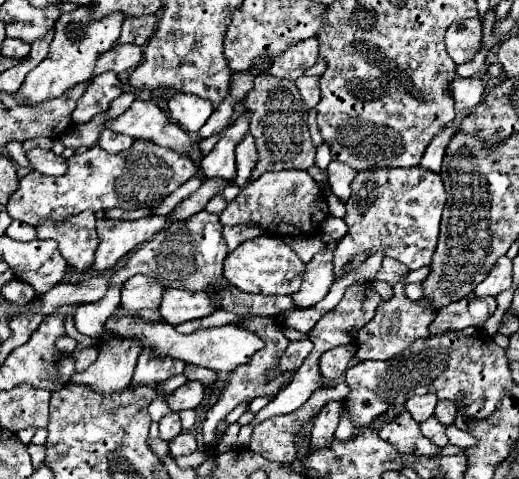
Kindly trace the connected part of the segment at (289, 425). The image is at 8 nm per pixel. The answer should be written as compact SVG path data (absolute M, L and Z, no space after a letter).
M341 382L333 388L319 388L301 408L297 408L295 412L287 414L287 416L275 416L275 418L269 418L265 422L259 422L253 430L253 440L249 444L249 450L261 454L265 460L273 460L273 462L293 462L297 458L297 434L301 432L301 426L313 418L329 400L345 400L347 398L347 384Z

